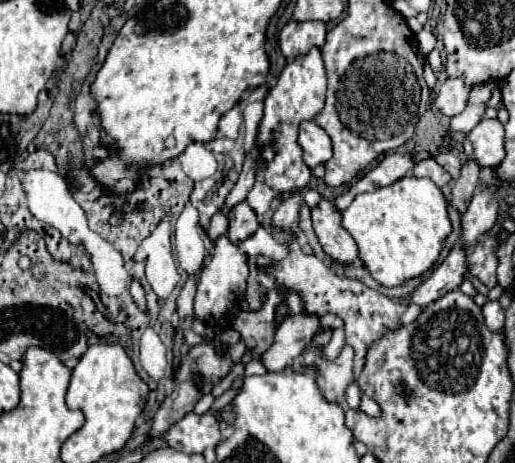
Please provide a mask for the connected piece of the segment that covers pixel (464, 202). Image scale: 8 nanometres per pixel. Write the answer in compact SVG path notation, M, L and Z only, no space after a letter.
M468 161L466 165L462 165L462 175L456 181L456 187L452 189L452 199L450 205L454 209L458 209L460 213L464 213L470 205L470 199L476 191L476 187L480 185L480 167L476 161Z

